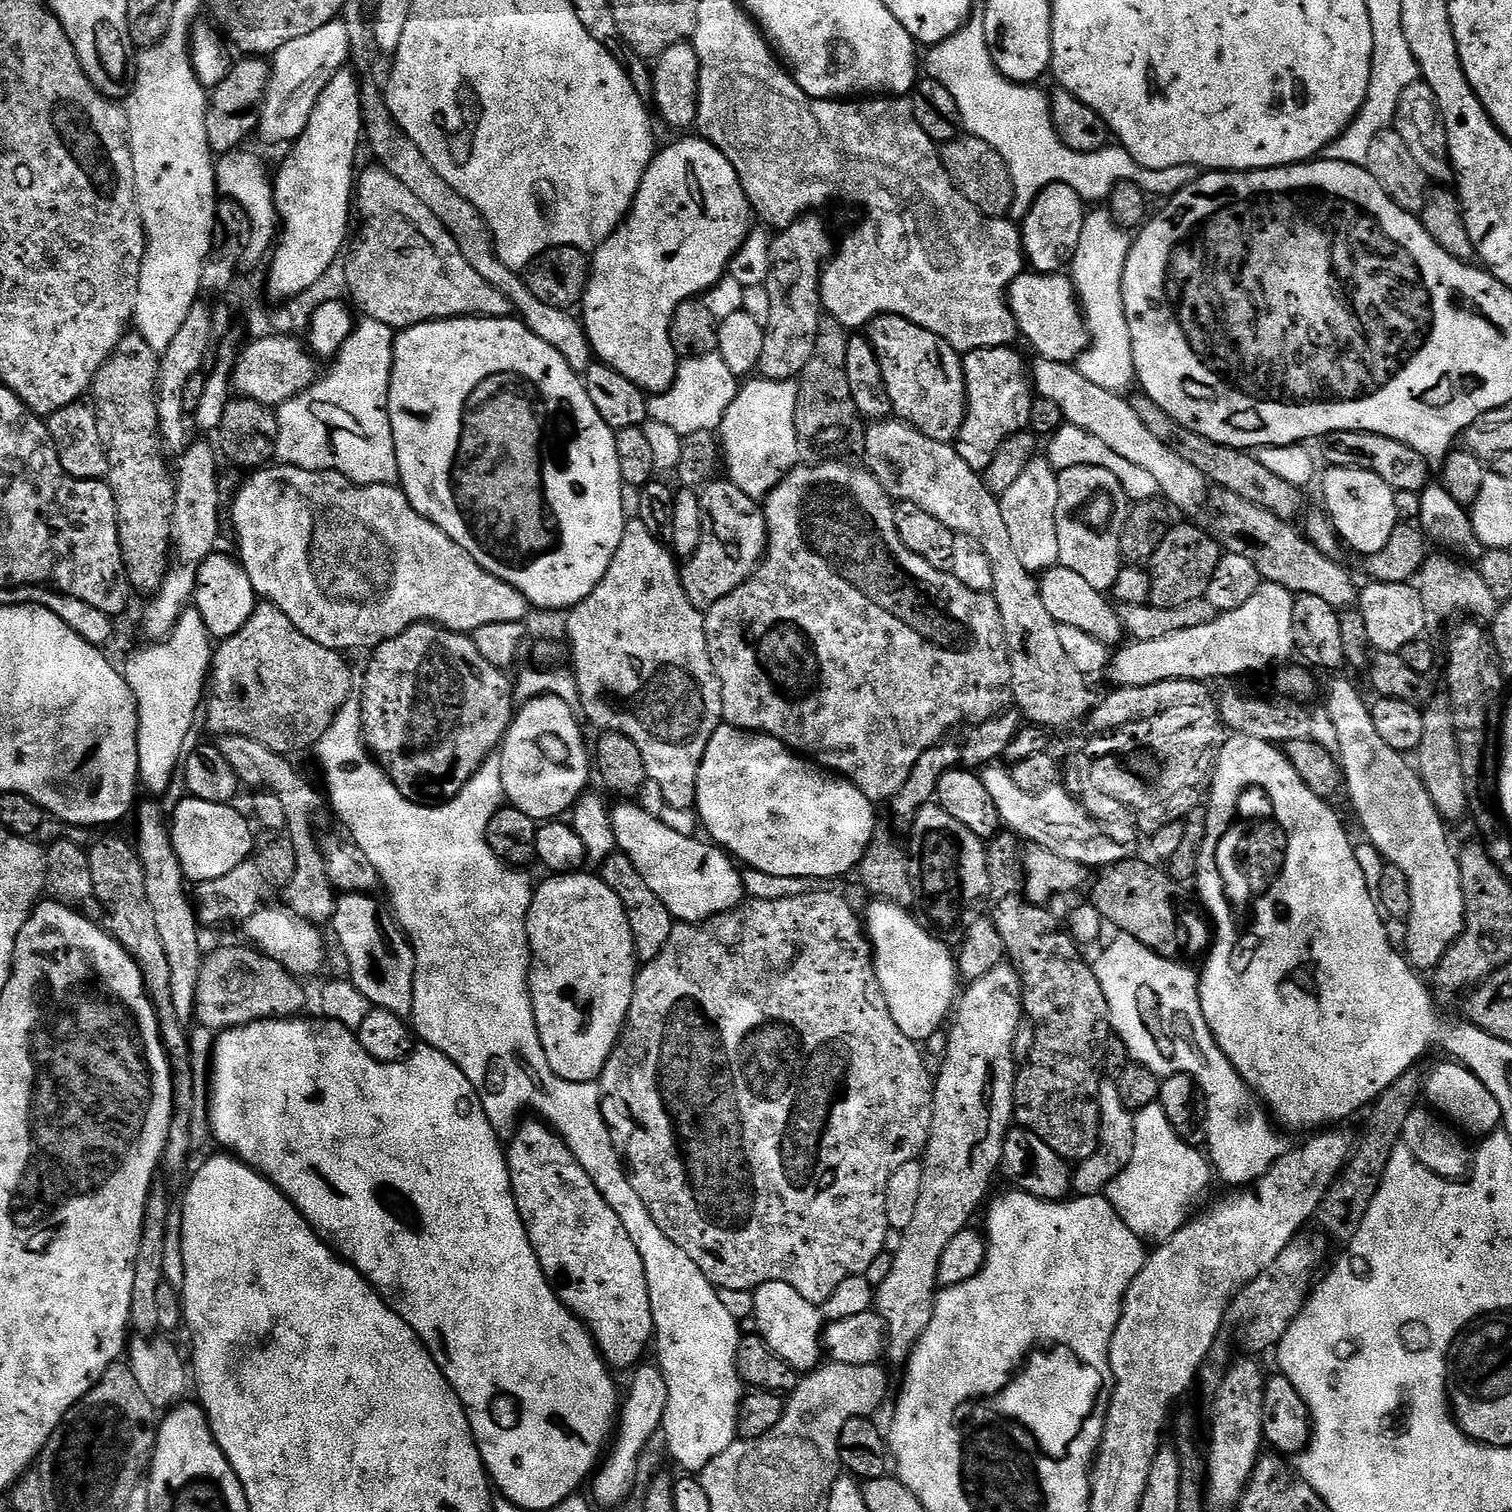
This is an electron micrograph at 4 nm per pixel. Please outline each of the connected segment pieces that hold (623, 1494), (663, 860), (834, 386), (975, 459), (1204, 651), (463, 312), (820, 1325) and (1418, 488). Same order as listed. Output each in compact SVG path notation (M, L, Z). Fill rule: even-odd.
M644 1362L631 1373L631 1376L632 1389L626 1392L626 1399L618 1414L618 1427L611 1441L610 1451L594 1476L594 1481L596 1480L595 1503L605 1504L608 1508L622 1503L631 1494L632 1487L637 1487L636 1471L639 1455L642 1454L644 1448L653 1443L652 1435L659 1430L660 1423L668 1412L668 1380L664 1377L662 1369L651 1368L648 1362Z
M639 803L617 804L620 805L611 809L612 829L616 835L617 849L628 856L630 862L634 862L634 866L638 866L638 874L642 874L642 878L646 878L646 886L650 886L650 890L654 890L654 894L658 894L658 898L666 902L666 910L670 910L673 921L699 924L701 920L709 920L711 916L721 916L723 912L745 903L746 893L741 869L723 848L707 839L704 841L696 836L683 836L678 834L678 830L670 830L670 826L662 823L659 816L646 814L646 810L641 808Z
M821 319L814 354L798 377L798 402L794 426L798 434L798 450L804 464L825 464L828 460L852 458L864 447L866 420L854 406L850 382L846 378L846 346L849 329L837 320Z
M1012 346L979 348L962 356L968 413L962 422L962 430L958 430L954 447L962 462L981 474L990 462L994 462L994 454L1005 438L1025 431L1030 422L1030 406L1034 399L1030 364L1014 349Z
M1264 582L1254 598L1238 606L1238 610L1221 612L1202 626L1174 630L1174 634L1166 634L1166 638L1154 638L1151 642L1132 640L1117 647L1106 669L1106 676L1113 680L1116 688L1137 688L1154 686L1167 680L1213 682L1223 676L1260 672L1271 664L1279 665L1284 662L1279 660L1293 655L1296 646L1293 626L1293 592L1277 584Z
M382 166L368 168L359 173L354 184L354 208L364 219L360 228L360 237L356 245L347 253L348 265L344 276L348 279L348 288L356 299L355 307L364 311L369 320L377 320L394 330L403 330L415 324L425 324L431 320L451 320L453 316L503 316L513 315L514 309L508 297L502 295L486 278L474 271L474 266L462 258L458 242L434 218L434 210L428 209L422 198L410 194L394 174Z
M851 1276L834 1290L834 1294L823 1305L811 1304L794 1290L794 1286L786 1286L786 1282L766 1282L754 1292L754 1325L755 1331L778 1354L796 1369L797 1373L808 1374L821 1363L822 1337L826 1327L826 1319L820 1312L828 1315L829 1321L844 1320L854 1314L869 1311L874 1304L874 1289L866 1282L864 1276Z
M1331 432L1319 441L1325 465L1333 468L1357 468L1378 474L1393 491L1422 492L1428 485L1430 465L1413 447L1373 432Z

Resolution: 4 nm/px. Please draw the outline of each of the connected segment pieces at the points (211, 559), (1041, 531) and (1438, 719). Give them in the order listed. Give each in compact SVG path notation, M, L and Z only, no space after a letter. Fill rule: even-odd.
M217 550L202 562L198 570L194 606L198 614L202 614L202 622L206 626L209 636L213 641L228 640L246 622L250 620L256 609L258 597L250 578L246 574L243 564L239 559L223 556L223 551Z
M1037 458L1022 470L1014 486L999 497L1002 519L1010 529L1010 539L1022 566L1033 574L1043 574L1061 563L1058 554L1058 473L1047 458Z
M1433 695L1432 699L1423 705L1422 742L1414 753L1414 767L1420 773L1420 781L1426 786L1438 814L1448 822L1465 819L1468 810L1466 778L1462 778L1458 738L1454 738L1454 718L1450 714L1447 695Z

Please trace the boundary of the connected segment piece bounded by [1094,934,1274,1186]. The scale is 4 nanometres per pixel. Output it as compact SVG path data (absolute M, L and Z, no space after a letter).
M1120 934L1115 937L1117 940L1112 940L1108 944L1108 949L1101 954L1097 960L1094 960L1096 977L1102 986L1102 994L1106 994L1106 1002L1108 1003L1108 1013L1110 1014L1110 1022L1115 1036L1122 1038L1122 1042L1126 1042L1126 1050L1129 1057L1135 1063L1142 1065L1143 1068L1148 1068L1154 1075L1158 1077L1176 1076L1179 1072L1186 1074L1190 1078L1196 1080L1196 1085L1200 1087L1200 1095L1206 1105L1206 1119L1203 1129L1206 1133L1206 1149L1208 1148L1208 1156L1212 1159L1212 1168L1225 1180L1228 1184L1236 1184L1232 1186L1244 1186L1249 1183L1248 1176L1259 1178L1266 1171L1266 1160L1264 1164L1264 1143L1268 1140L1268 1135L1274 1129L1273 1121L1270 1119L1269 1113L1265 1111L1259 1103L1252 1104L1254 1101L1254 1093L1249 1088L1248 1083L1244 1081L1239 1074L1234 1070L1234 1066L1226 1058L1226 1054L1222 1054L1222 1050L1218 1046L1218 1042L1214 1038L1214 1034L1210 1030L1210 1026L1206 1026L1206 1018L1202 1014L1202 1002L1200 1001L1200 982L1197 973L1191 972L1186 965L1180 964L1176 960L1168 960L1164 956L1159 956L1157 952L1150 951L1146 946L1142 946L1142 942L1138 942L1134 938Z

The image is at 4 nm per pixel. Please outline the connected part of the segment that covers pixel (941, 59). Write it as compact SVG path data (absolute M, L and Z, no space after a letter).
M973 11L966 23L961 26L954 35L946 38L940 44L931 45L928 52L927 75L937 80L947 90L950 90L951 97L957 102L959 123L963 131L970 136L977 136L982 142L994 146L998 154L1006 162L1010 170L1010 178L1014 182L1014 202L1010 206L1008 216L1013 221L1023 221L1025 214L1030 210L1030 206L1038 198L1038 194L1051 184L1065 184L1070 186L1080 196L1081 200L1091 202L1091 200L1107 201L1109 194L1122 182L1134 182L1149 197L1164 196L1171 198L1178 190L1190 186L1198 175L1198 169L1194 164L1183 164L1182 166L1170 166L1170 170L1150 170L1143 168L1134 158L1119 146L1109 146L1097 152L1075 152L1070 150L1058 138L1056 127L1050 115L1048 105L1049 93L1043 92L1040 86L1031 84L1016 84L1008 80L996 67L990 58L990 50L984 41L984 13L983 11Z

